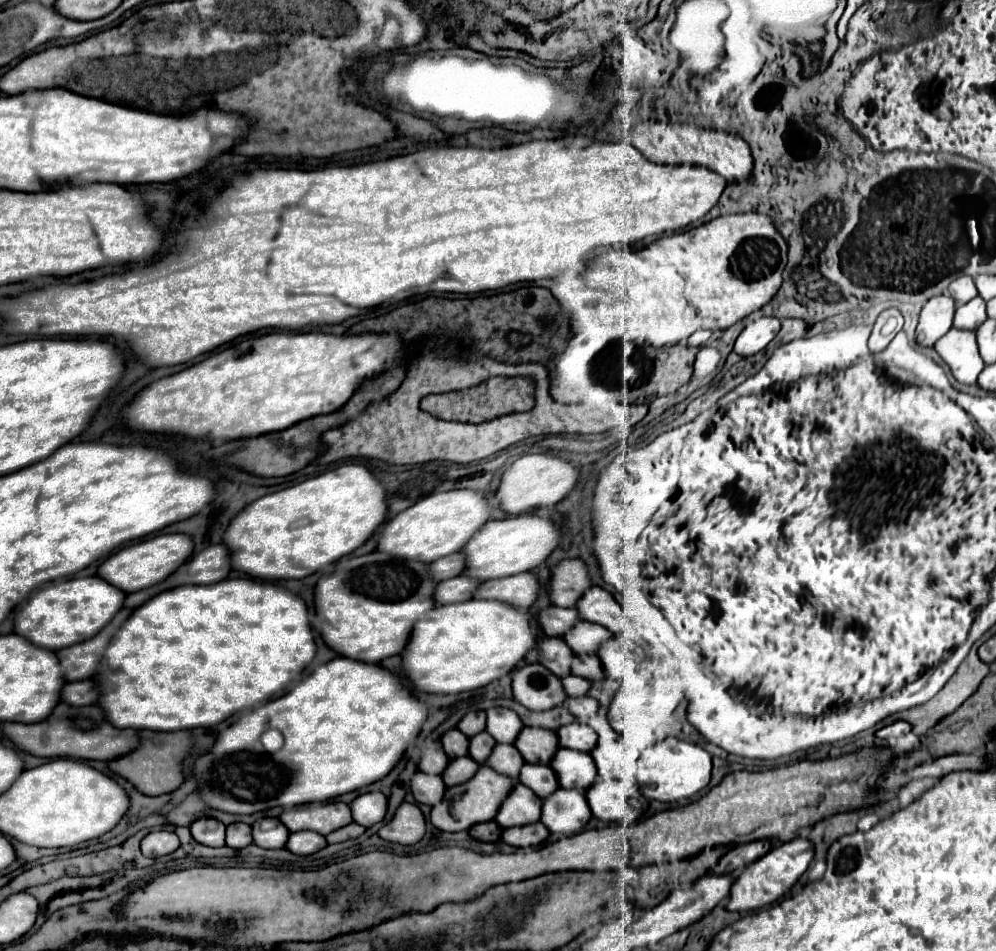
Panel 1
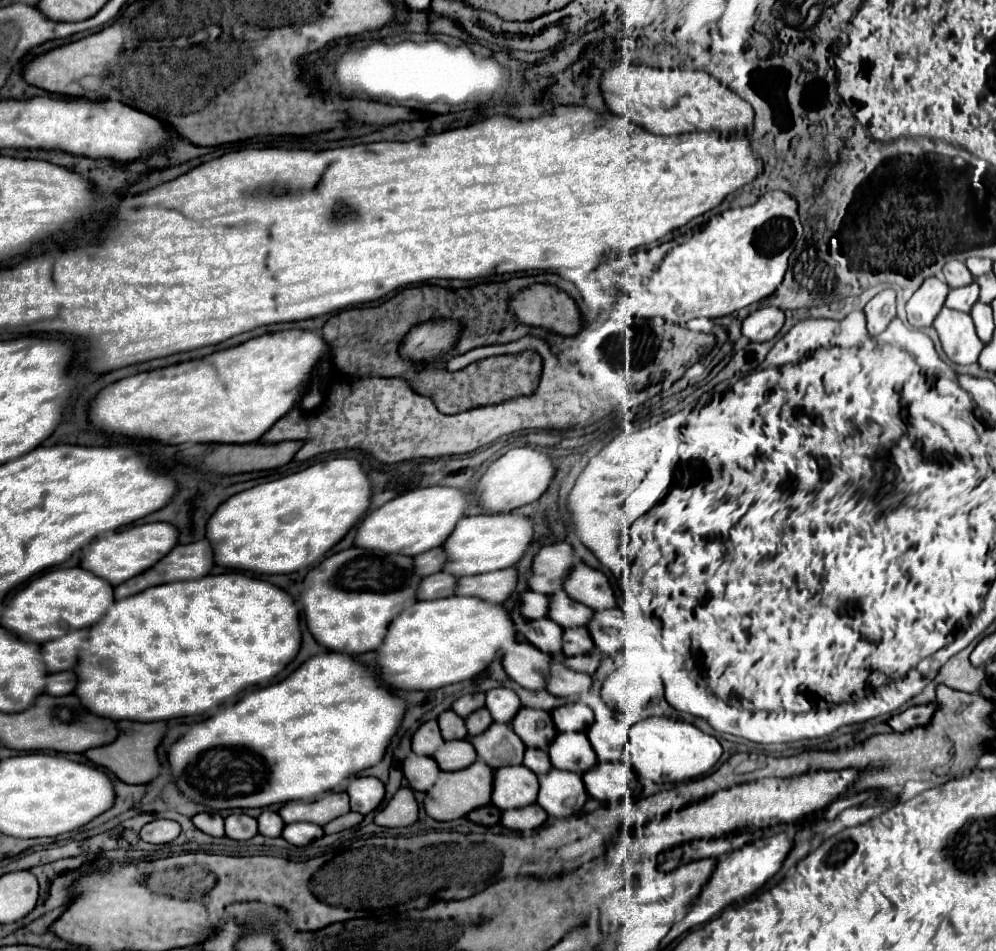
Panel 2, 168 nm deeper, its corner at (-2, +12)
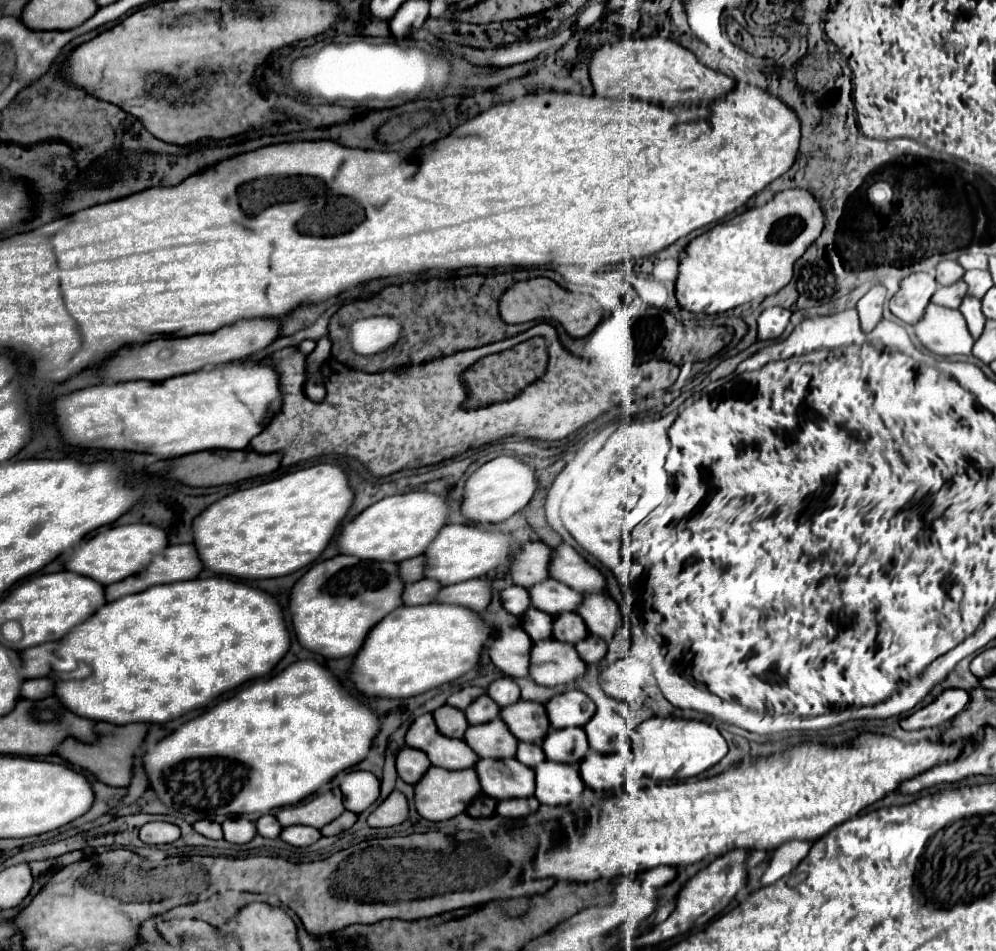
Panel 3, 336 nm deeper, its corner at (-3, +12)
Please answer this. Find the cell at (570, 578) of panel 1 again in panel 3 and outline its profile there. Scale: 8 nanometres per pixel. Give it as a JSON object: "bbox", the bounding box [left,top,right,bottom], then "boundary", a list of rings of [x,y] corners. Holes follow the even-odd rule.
{"bbox":[511,541,553,589],"boundary":[[[541,541],[525,543],[511,567],[513,583],[531,589],[533,585],[545,581],[549,577],[551,557],[553,557],[553,549],[549,545]]]}

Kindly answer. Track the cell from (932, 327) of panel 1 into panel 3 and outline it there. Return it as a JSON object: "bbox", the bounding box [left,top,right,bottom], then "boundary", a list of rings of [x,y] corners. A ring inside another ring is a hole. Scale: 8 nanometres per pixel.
{"bbox":[889,273,937,325],"boundary":[[[913,273],[901,281],[899,293],[889,301],[889,309],[905,323],[915,325],[925,315],[933,293],[937,291],[937,281],[929,273]]]}

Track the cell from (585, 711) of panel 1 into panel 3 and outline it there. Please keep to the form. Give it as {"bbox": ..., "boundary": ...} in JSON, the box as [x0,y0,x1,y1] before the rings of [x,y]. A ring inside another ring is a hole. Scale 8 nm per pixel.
{"bbox":[529,641,587,687],"boundary":[[[541,641],[541,645],[533,645],[531,649],[531,667],[529,675],[535,683],[545,687],[557,687],[575,683],[583,677],[587,665],[577,657],[573,645],[565,645],[561,641]]]}

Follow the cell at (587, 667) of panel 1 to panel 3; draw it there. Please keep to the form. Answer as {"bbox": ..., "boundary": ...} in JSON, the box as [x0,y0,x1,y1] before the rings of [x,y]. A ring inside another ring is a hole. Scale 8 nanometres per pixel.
{"bbox":[553,613,589,645],"boundary":[[[563,613],[561,617],[555,617],[553,623],[553,637],[563,643],[577,645],[585,637],[589,637],[589,631],[585,629],[585,623],[577,613]]]}

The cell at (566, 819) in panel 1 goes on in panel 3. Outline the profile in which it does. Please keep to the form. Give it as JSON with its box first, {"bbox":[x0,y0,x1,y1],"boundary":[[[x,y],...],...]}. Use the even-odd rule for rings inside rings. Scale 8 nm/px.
{"bbox":[535,761,585,805],"boundary":[[[543,761],[535,767],[537,791],[535,797],[543,805],[567,805],[585,789],[581,775],[571,765],[557,765],[553,761]]]}

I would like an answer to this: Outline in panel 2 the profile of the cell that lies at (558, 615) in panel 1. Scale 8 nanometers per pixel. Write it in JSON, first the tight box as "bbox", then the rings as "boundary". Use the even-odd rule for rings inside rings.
{"bbox":[520,591,548,619],"boundary":[[[536,591],[520,593],[520,613],[526,619],[538,619],[548,615],[548,597]]]}

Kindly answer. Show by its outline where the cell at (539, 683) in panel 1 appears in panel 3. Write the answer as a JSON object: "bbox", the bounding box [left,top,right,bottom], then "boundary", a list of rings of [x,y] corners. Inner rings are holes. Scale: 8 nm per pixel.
{"bbox":[489,627,533,677],"boundary":[[[521,627],[503,631],[489,647],[491,661],[509,677],[529,677],[533,641]]]}

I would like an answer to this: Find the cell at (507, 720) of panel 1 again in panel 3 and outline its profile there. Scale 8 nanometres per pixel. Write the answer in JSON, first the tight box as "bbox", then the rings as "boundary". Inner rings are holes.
{"bbox":[487,677,519,709],"boundary":[[[503,677],[503,679],[493,681],[493,683],[487,687],[487,695],[489,695],[501,709],[519,701],[517,683],[515,683],[513,679],[509,679],[509,677]]]}

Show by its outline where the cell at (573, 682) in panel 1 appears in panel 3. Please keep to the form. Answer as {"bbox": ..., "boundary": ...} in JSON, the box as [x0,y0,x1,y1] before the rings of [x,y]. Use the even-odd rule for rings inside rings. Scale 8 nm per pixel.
{"bbox":[575,637,607,665],"boundary":[[[587,637],[585,641],[579,641],[577,645],[575,645],[575,649],[577,649],[577,653],[579,653],[579,657],[587,663],[587,665],[593,665],[593,663],[599,663],[603,657],[605,657],[605,653],[607,653],[607,643],[605,641],[601,641],[599,637]]]}

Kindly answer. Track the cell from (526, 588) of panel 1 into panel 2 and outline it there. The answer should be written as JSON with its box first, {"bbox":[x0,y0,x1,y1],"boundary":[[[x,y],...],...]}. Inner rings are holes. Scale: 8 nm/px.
{"bbox":[454,569,516,603],"boundary":[[[500,569],[496,573],[482,573],[474,577],[462,577],[456,583],[454,595],[480,597],[490,603],[502,603],[516,587],[516,569]]]}

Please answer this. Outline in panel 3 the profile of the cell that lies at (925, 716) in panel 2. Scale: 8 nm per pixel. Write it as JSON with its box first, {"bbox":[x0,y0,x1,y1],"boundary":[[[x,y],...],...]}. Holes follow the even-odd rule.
{"bbox":[899,689,969,729],"boundary":[[[947,689],[943,691],[933,703],[921,707],[913,715],[899,721],[903,729],[925,729],[925,727],[939,727],[949,723],[957,713],[965,709],[969,701],[969,693],[963,689]]]}

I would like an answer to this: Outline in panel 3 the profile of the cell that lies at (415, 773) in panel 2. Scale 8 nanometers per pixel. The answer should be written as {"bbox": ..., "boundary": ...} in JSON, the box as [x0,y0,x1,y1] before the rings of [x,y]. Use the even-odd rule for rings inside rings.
{"bbox":[397,747,431,785],"boundary":[[[403,747],[397,753],[397,773],[409,785],[417,785],[429,767],[431,767],[431,761],[427,753],[419,749]]]}

